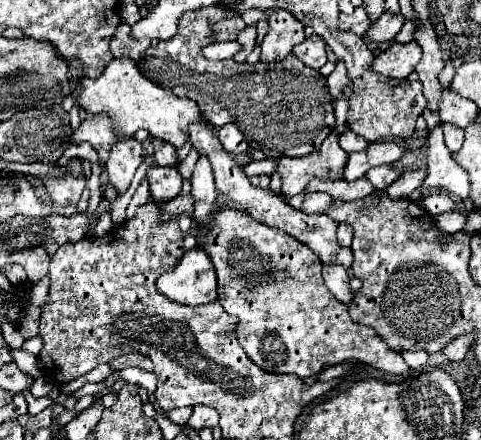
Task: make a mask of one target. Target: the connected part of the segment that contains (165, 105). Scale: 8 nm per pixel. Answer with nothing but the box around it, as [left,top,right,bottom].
[77,58,203,148]

